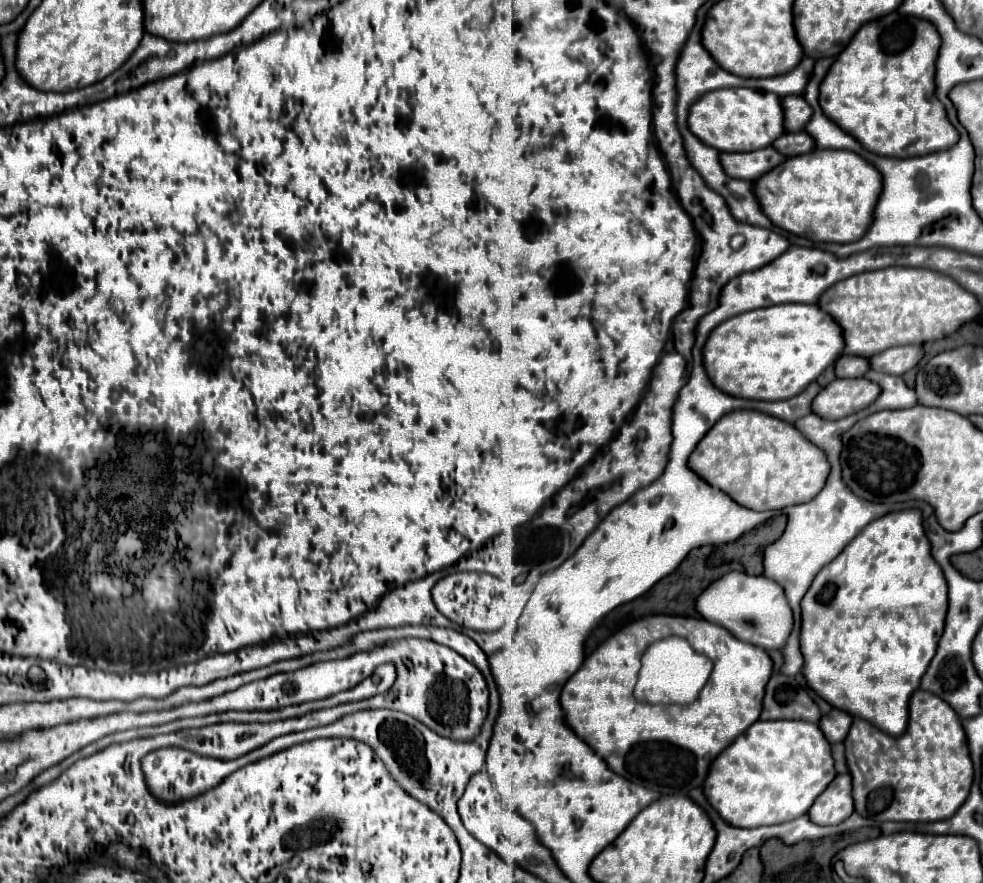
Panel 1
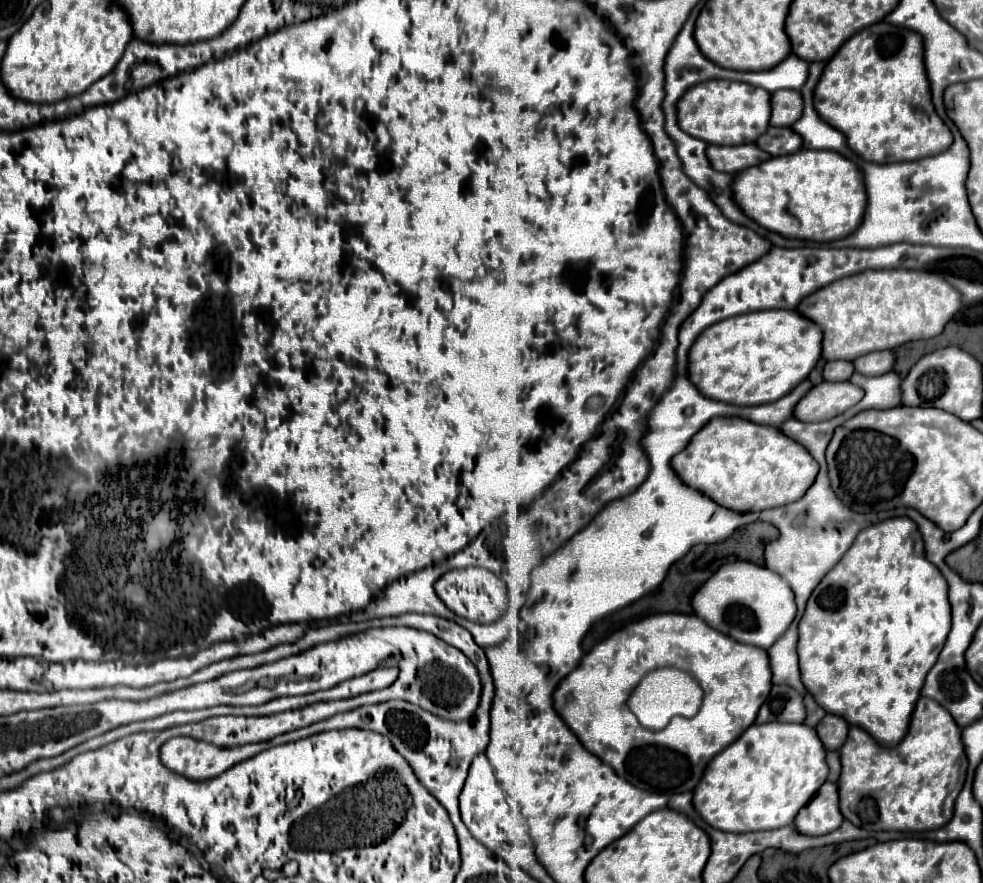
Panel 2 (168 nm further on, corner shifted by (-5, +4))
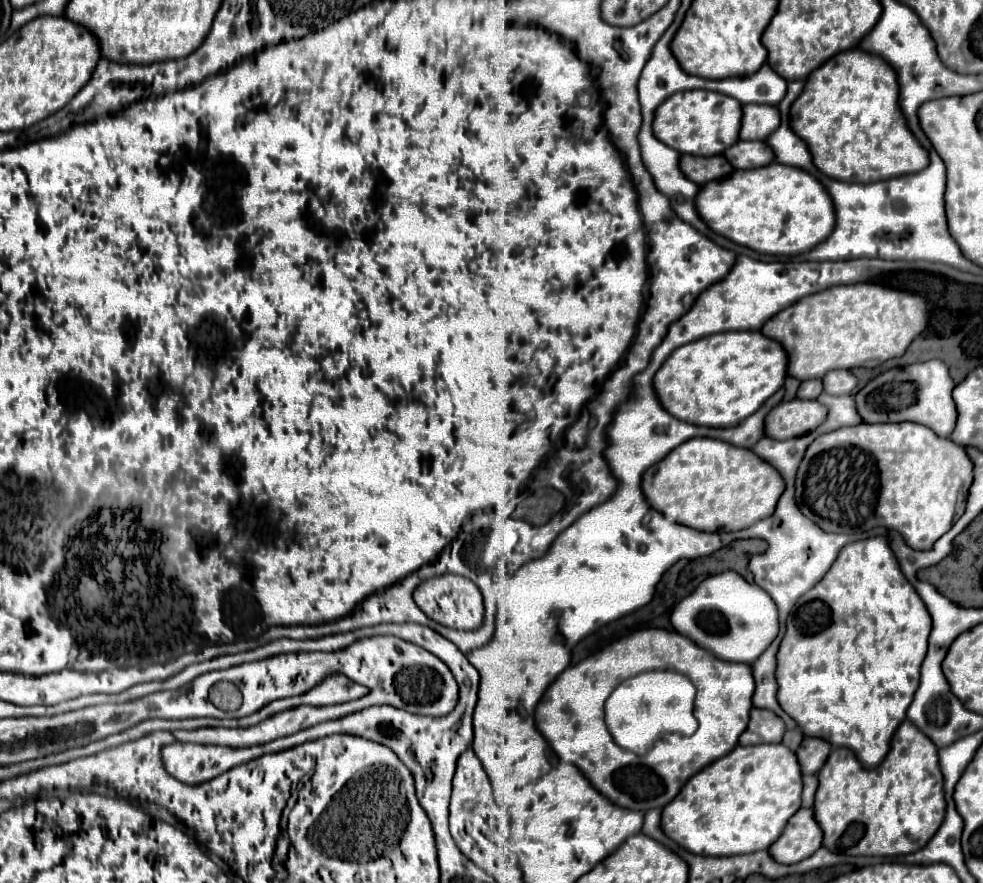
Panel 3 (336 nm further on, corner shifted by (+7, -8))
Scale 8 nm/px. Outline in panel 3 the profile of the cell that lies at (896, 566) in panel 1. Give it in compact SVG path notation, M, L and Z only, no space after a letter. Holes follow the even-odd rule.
M870 537L864 541L854 541L850 545L844 545L840 549L834 565L830 567L830 571L808 593L804 593L794 603L794 607L786 619L786 633L784 633L778 653L776 653L776 673L774 673L776 683L778 683L780 707L798 723L804 737L820 737L820 739L828 741L832 747L848 747L866 769L878 767L888 753L894 731L906 719L906 709L912 703L914 691L918 689L920 663L924 661L924 655L928 649L930 627L932 627L932 621L928 619L928 611L926 611L922 599L916 595L914 587L910 583L906 583L900 567L896 567L896 559L892 559L892 551L888 551L886 537Z

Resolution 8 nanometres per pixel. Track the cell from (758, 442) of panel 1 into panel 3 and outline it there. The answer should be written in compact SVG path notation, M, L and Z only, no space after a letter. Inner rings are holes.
M694 437L690 441L684 441L678 445L670 455L666 455L662 461L648 467L642 475L640 489L656 511L662 515L674 519L680 525L692 527L696 531L714 533L714 531L740 531L750 525L754 525L760 519L766 519L772 515L776 507L776 499L780 499L784 491L784 481L780 475L776 475L776 469L768 467L758 455L754 455L750 449L734 447L730 443L708 439L708 437Z

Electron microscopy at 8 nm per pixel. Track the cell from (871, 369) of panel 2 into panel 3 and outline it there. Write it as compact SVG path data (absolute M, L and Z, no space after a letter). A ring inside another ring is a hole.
M830 371L822 379L824 393L828 395L848 395L856 387L858 379L850 371Z

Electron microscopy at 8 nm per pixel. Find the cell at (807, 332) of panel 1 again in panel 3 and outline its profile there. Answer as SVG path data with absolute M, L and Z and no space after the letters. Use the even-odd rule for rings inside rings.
M728 331L676 349L652 383L660 405L672 417L702 427L734 427L784 385L786 361L782 345L760 331Z

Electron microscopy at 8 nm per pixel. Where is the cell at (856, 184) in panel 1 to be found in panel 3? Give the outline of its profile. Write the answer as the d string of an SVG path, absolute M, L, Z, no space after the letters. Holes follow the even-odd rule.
M780 163L752 171L732 171L724 179L702 185L696 195L696 211L714 233L734 241L736 245L770 255L800 255L804 251L810 251L812 247L822 243L834 229L834 205L826 189L806 171Z

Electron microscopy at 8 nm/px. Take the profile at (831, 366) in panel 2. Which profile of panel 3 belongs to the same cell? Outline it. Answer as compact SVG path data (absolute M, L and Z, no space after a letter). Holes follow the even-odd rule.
M810 379L810 381L802 381L800 389L796 393L798 399L816 399L822 393L822 381L820 379Z

